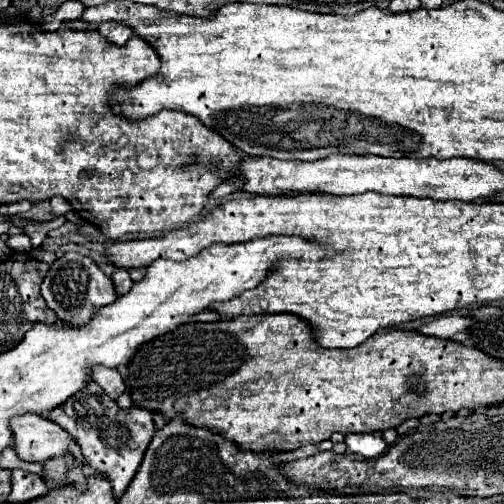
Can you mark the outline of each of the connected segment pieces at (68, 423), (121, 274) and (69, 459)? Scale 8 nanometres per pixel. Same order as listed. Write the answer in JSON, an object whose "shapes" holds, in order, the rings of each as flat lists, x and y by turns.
{"shapes":[[[88,381,78,393,74,393,62,405,52,409,46,417,70,433,70,437,80,445,86,463,94,469,94,475,104,475,110,481,116,499,122,497,122,493,134,479,156,431,152,415,148,411,136,407,126,411,120,409,92,381]],[[114,269,112,281,114,281,114,287,116,287,118,295,124,295,124,293,128,293,132,289,132,279,130,279,126,269]],[[68,453,64,457,54,457,50,461,42,461,42,475,40,477,46,481,46,485,50,489,56,489,60,485,62,487,72,485,78,491,86,491,88,477,84,473,78,473,78,471,82,471,80,455]]]}

